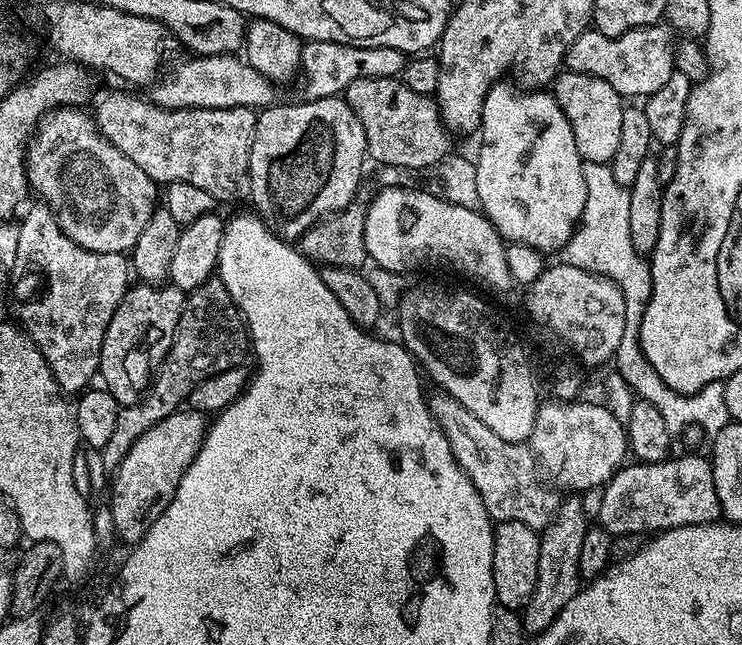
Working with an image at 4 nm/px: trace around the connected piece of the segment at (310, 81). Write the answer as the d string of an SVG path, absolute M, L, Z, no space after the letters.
M310 40L300 55L304 100L321 100L327 96L340 96L345 88L358 78L396 78L404 71L405 53L390 50L390 46L354 46L325 40Z

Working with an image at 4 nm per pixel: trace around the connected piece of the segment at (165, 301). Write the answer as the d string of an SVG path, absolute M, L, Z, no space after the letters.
M143 282L137 285L137 288L136 285L129 287L118 310L114 310L114 318L110 318L110 326L106 326L100 351L99 379L122 406L137 404L152 383L156 369L166 358L176 337L180 307L185 298L185 293L171 286Z

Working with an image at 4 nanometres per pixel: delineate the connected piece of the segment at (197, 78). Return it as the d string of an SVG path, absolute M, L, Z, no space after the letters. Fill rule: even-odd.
M236 54L223 56L193 55L165 71L151 85L150 99L160 108L250 108L263 110L277 103L277 85L249 66Z

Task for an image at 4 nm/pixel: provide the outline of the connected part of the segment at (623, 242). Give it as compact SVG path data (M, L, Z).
M585 163L584 177L584 209L572 230L571 238L564 243L558 256L563 263L578 266L578 270L610 278L618 290L622 290L622 299L626 301L626 330L622 330L622 342L618 342L614 357L615 371L631 386L637 397L649 400L673 429L680 430L689 425L697 425L704 430L721 427L726 416L722 411L722 392L717 385L707 384L693 396L684 396L668 388L666 382L662 382L662 378L658 378L658 374L646 362L640 349L640 327L642 314L652 293L652 270L649 261L638 250L634 250L634 242L630 242L630 194L627 188L615 180L608 164Z

